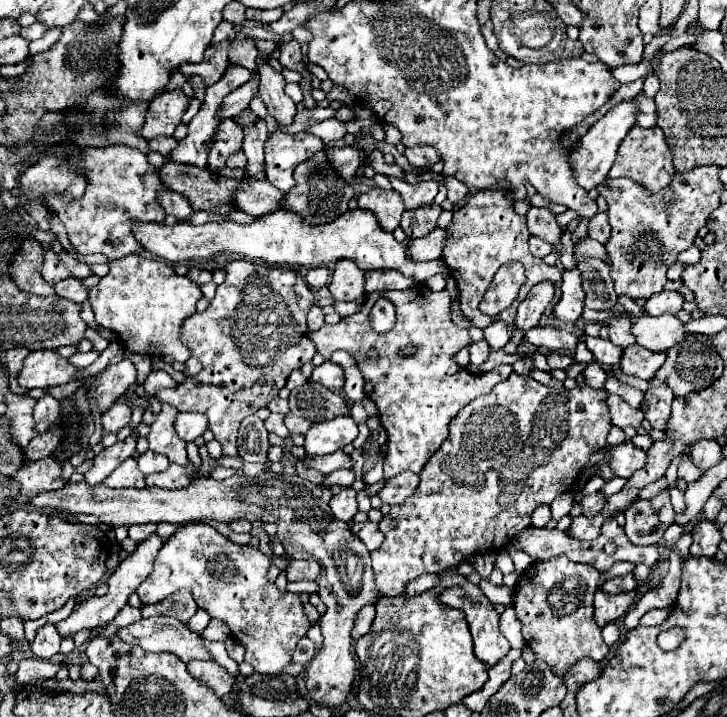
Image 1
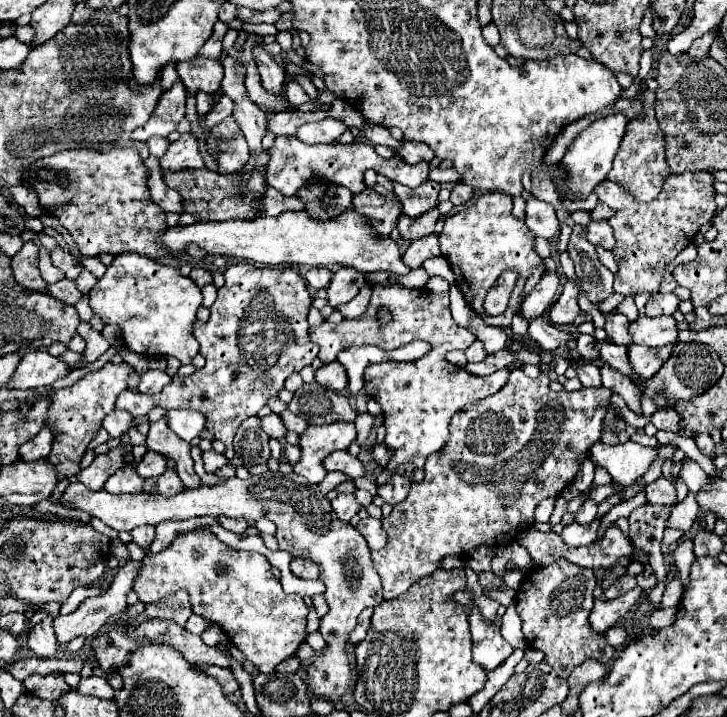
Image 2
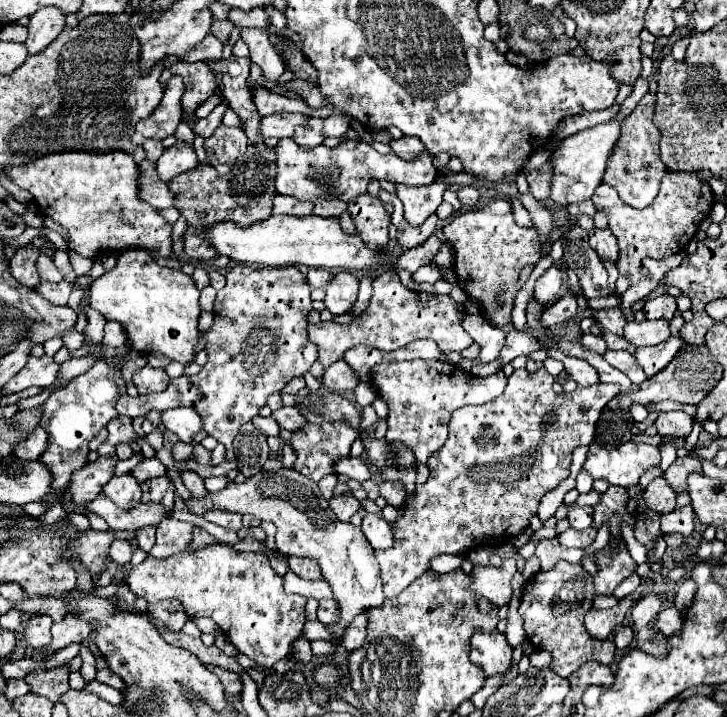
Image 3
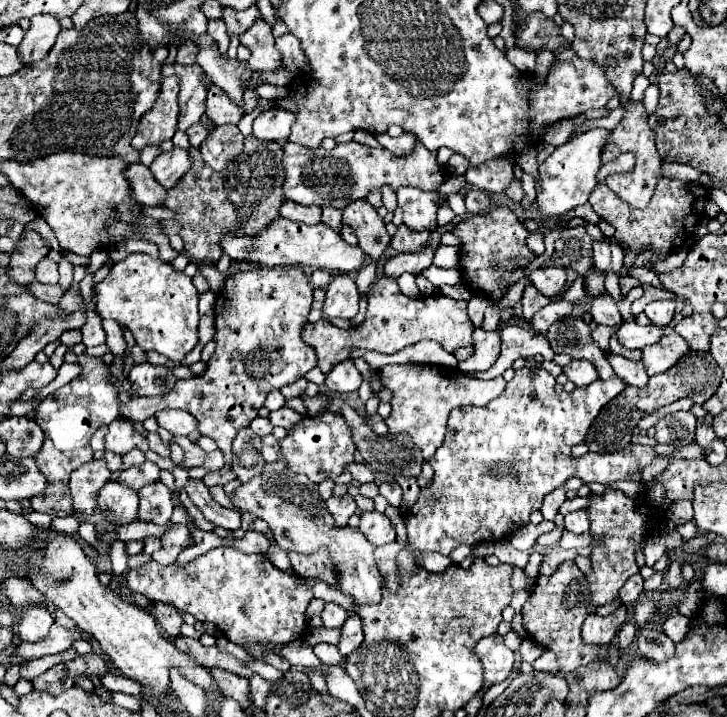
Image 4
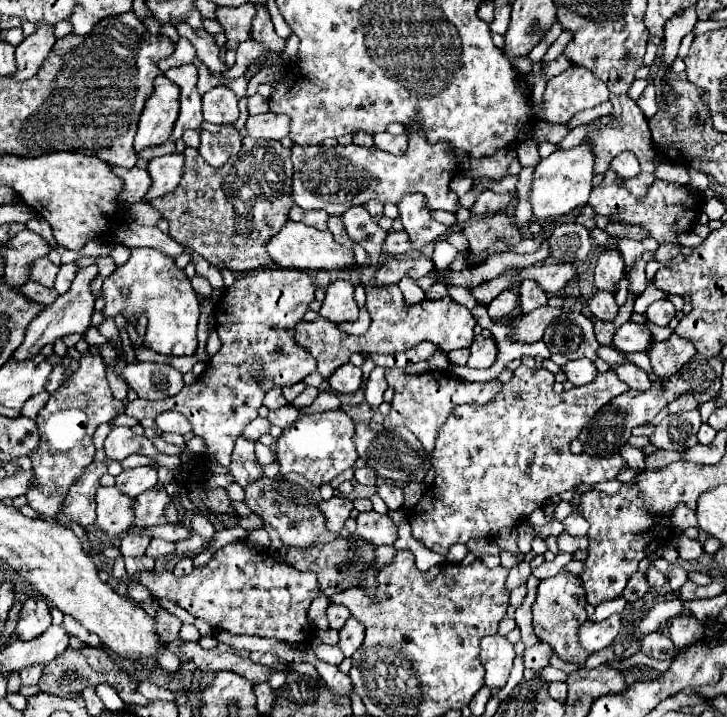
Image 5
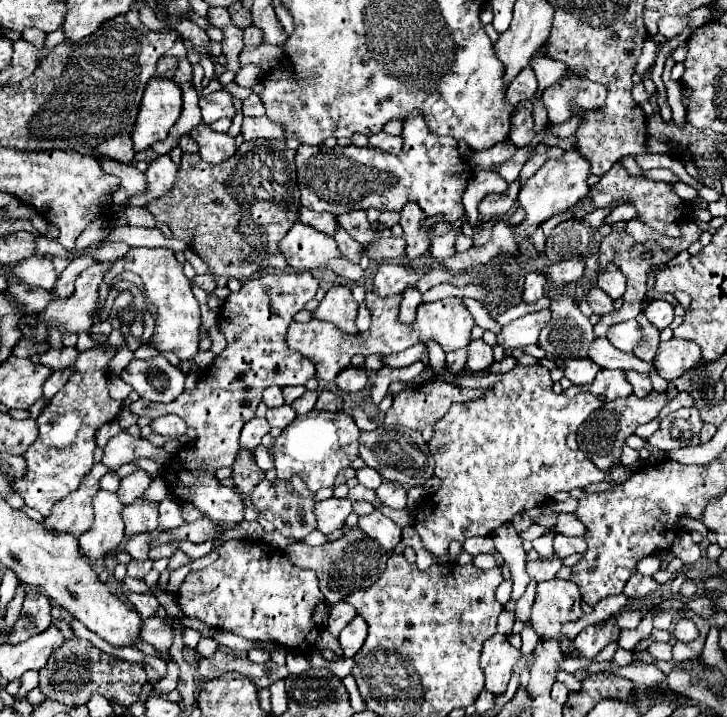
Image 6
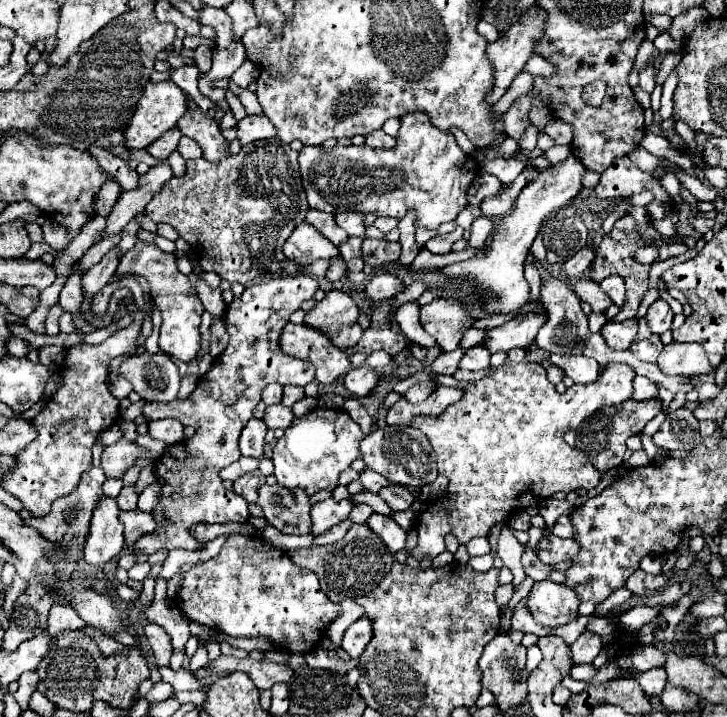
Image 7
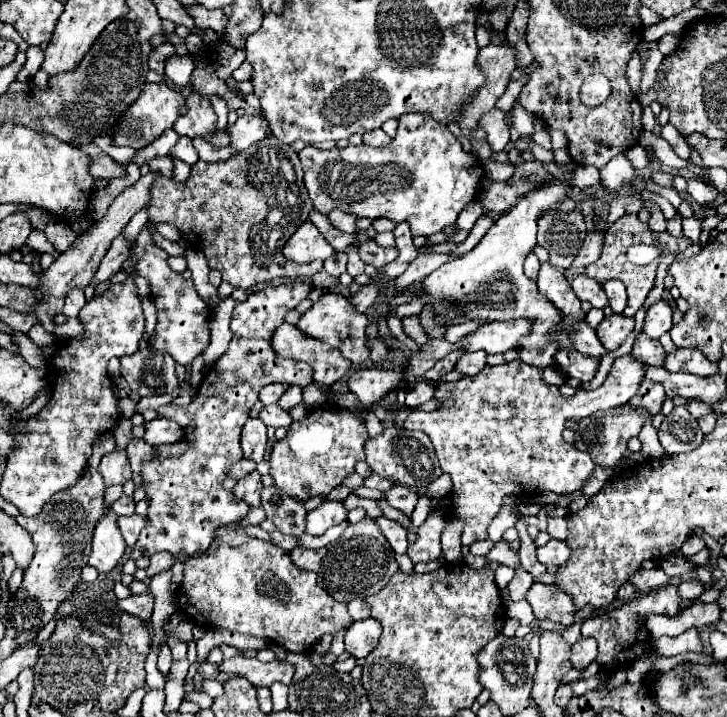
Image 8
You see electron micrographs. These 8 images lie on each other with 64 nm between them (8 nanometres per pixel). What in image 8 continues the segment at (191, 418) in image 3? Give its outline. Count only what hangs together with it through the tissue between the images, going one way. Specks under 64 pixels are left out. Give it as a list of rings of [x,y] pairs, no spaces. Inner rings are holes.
[[[156,418],[152,422],[146,422],[144,428],[146,428],[144,440],[148,444],[152,444],[152,446],[174,444],[174,442],[178,442],[184,436],[182,428],[174,420],[166,420],[166,418]]]

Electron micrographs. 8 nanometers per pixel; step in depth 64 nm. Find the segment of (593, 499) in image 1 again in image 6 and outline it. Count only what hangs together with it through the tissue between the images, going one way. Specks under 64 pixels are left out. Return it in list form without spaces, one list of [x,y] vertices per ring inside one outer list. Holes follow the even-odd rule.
[[[560,514],[554,528],[558,534],[564,536],[584,536],[584,524],[576,520],[576,514]]]

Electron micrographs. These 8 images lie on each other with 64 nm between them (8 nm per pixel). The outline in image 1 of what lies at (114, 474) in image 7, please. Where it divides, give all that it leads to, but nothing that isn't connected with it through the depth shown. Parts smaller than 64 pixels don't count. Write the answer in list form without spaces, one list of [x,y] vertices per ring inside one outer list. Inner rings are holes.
[[[116,402],[116,404],[102,416],[102,424],[104,424],[104,430],[106,430],[106,432],[118,434],[120,428],[128,426],[130,418],[132,418],[132,408],[126,406],[126,404]]]

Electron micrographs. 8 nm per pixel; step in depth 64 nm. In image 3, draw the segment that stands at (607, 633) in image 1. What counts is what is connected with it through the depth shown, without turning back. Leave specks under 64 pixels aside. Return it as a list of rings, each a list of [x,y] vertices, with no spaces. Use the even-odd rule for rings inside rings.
[[[620,626],[614,634],[612,634],[612,642],[616,644],[618,650],[626,650],[634,640],[634,632],[630,626]]]

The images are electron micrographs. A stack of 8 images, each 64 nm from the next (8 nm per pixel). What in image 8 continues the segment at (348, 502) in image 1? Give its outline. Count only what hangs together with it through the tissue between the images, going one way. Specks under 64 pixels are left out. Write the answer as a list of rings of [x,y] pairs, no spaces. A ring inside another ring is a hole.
[[[322,502],[316,510],[306,514],[306,532],[312,536],[322,536],[328,528],[344,522],[348,510],[342,502]]]

